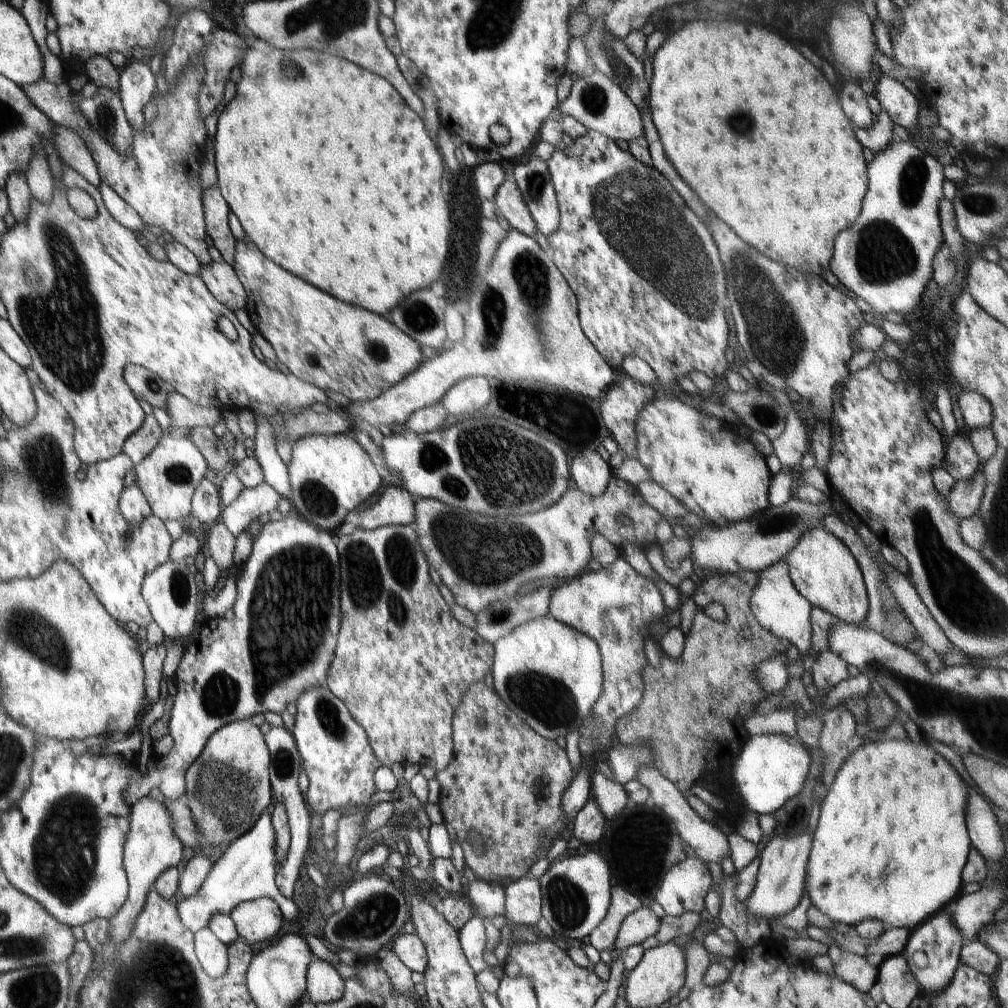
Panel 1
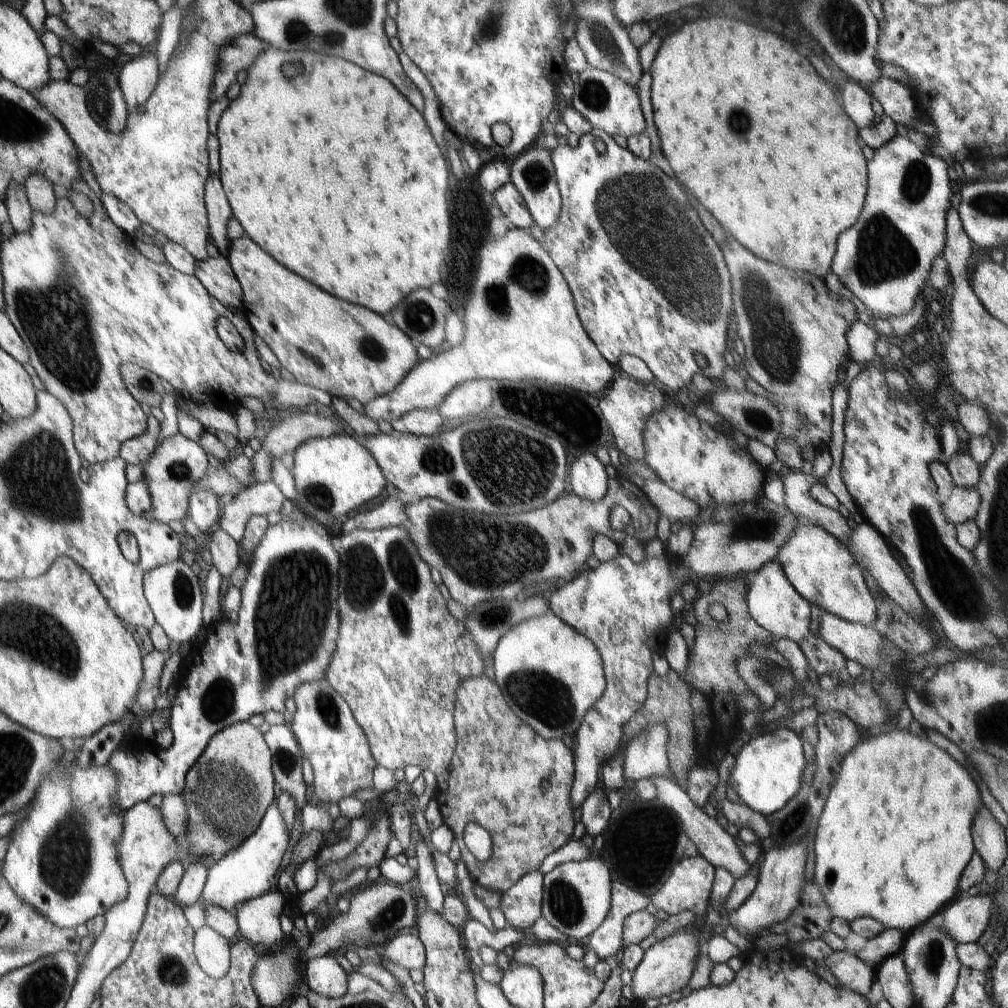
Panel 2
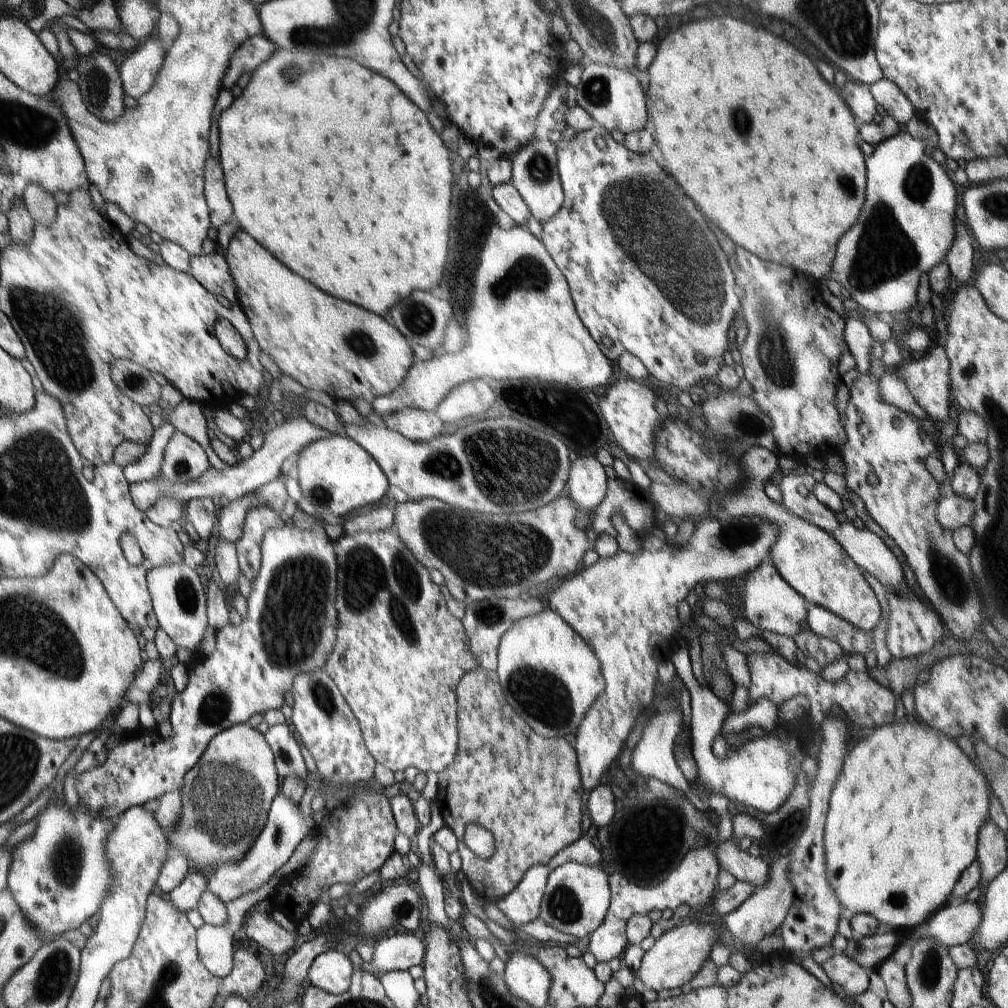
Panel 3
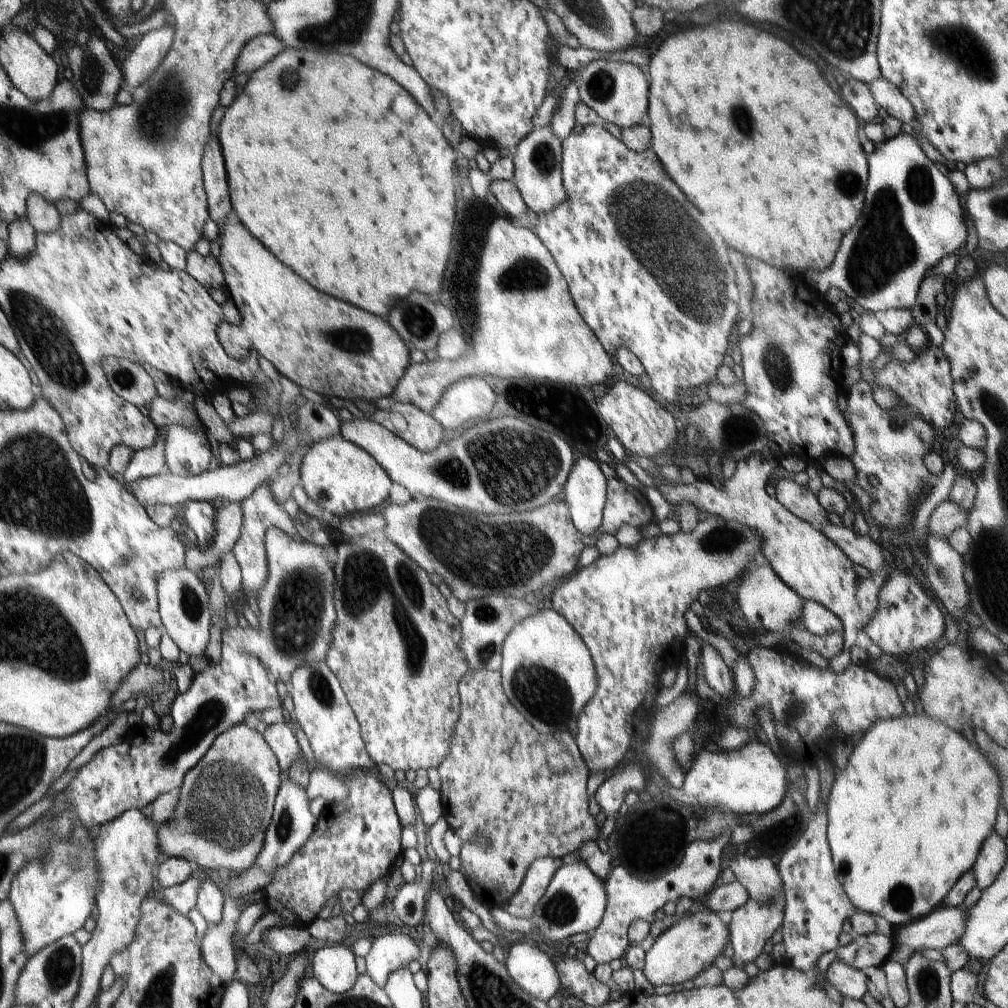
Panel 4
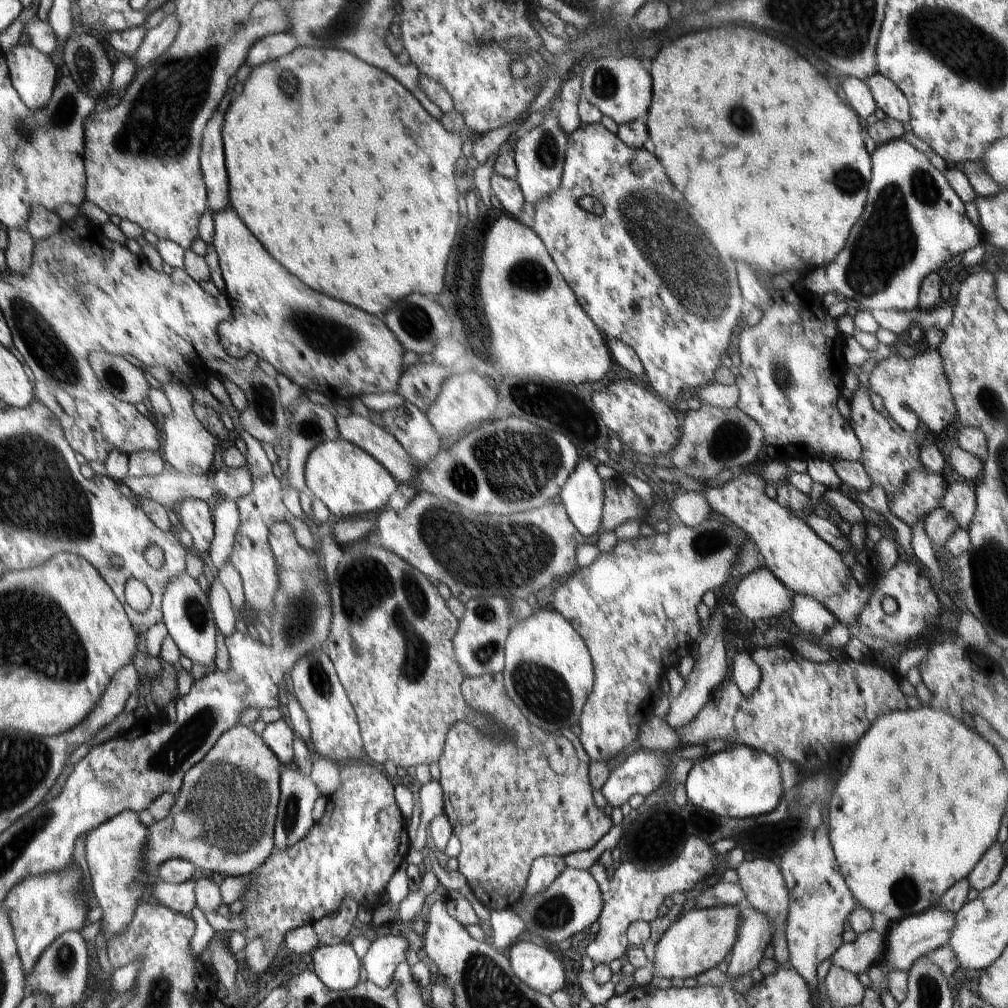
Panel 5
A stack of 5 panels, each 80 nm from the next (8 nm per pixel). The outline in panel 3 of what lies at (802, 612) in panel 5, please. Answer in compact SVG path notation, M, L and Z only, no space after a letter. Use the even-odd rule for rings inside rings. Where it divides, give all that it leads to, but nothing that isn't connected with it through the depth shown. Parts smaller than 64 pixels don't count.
M807 601L807 622L818 636L833 640L845 654L865 656L874 648L871 634L866 634L833 612Z

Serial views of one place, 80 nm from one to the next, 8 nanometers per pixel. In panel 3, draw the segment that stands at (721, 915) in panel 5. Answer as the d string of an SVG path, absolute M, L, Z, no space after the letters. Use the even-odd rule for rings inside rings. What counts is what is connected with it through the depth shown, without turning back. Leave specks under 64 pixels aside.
M688 919L655 939L652 948L645 951L641 967L634 974L648 990L652 989L657 993L660 990L680 988L692 980L705 960L709 958L711 946L714 941L719 940L719 933L714 930L713 925L700 924L696 920Z

